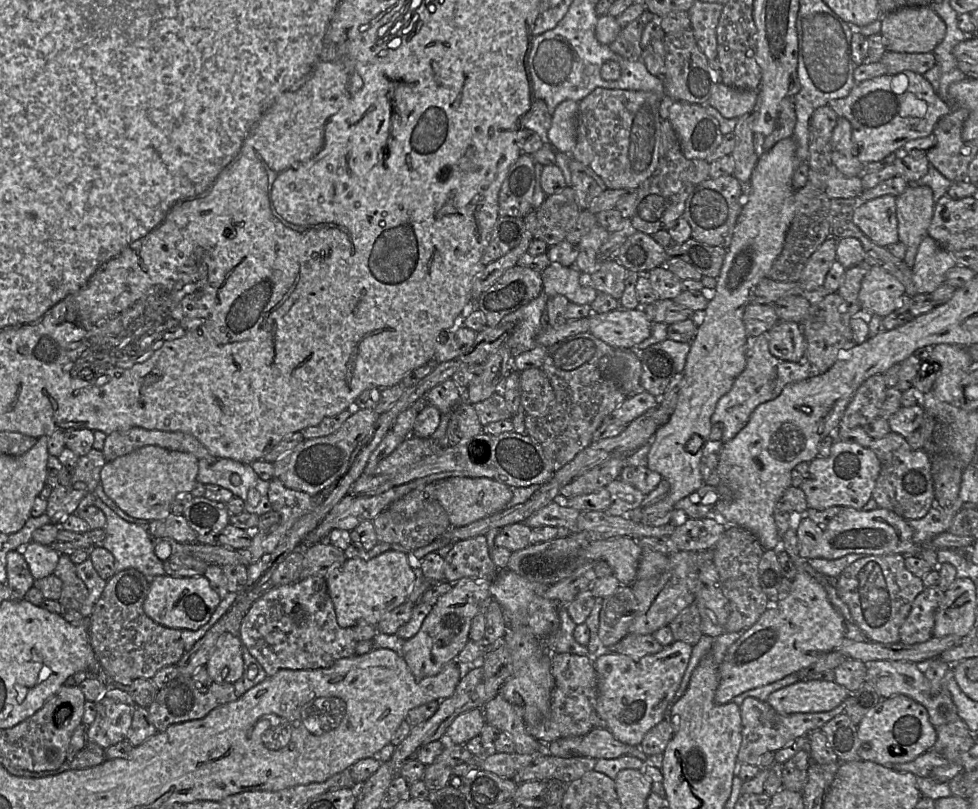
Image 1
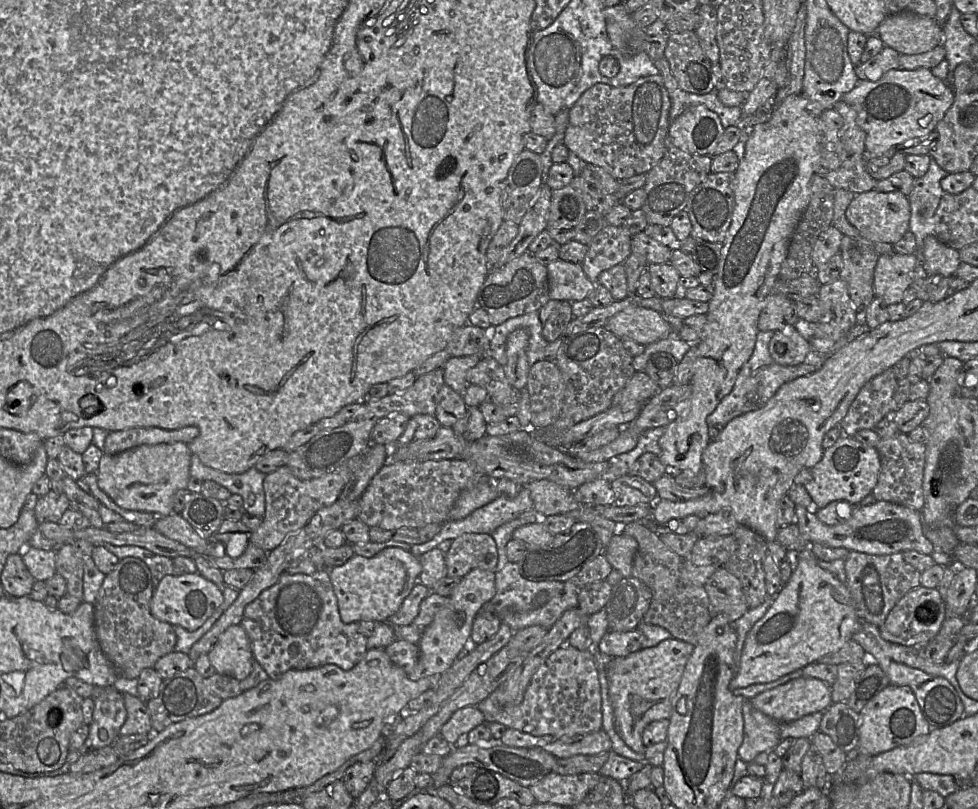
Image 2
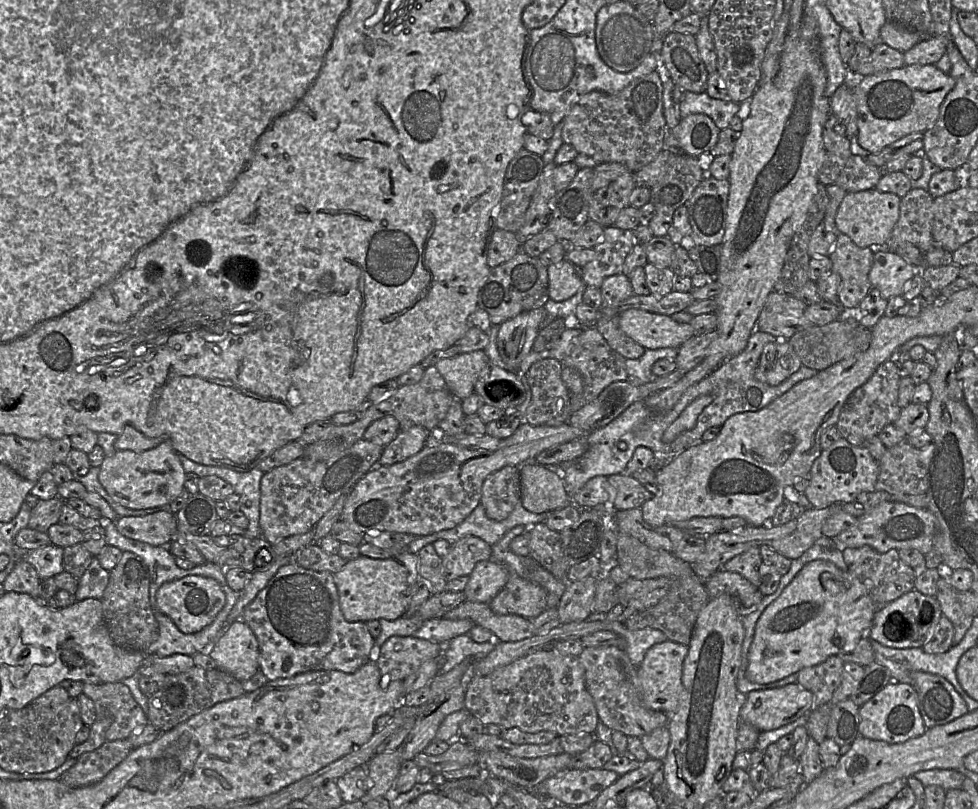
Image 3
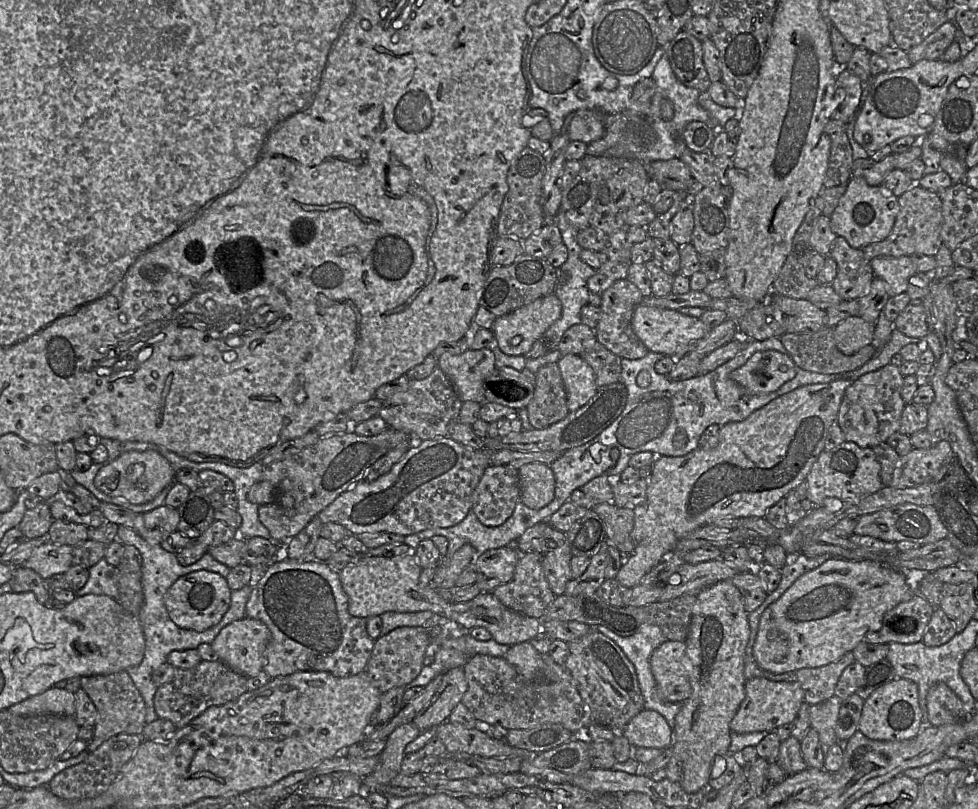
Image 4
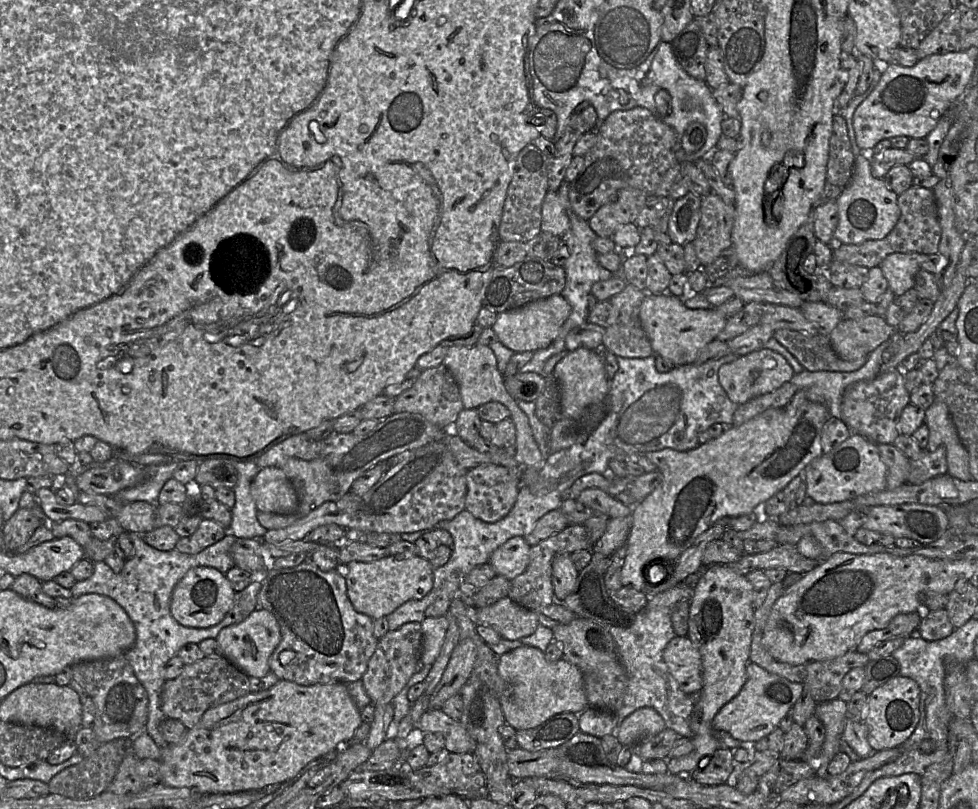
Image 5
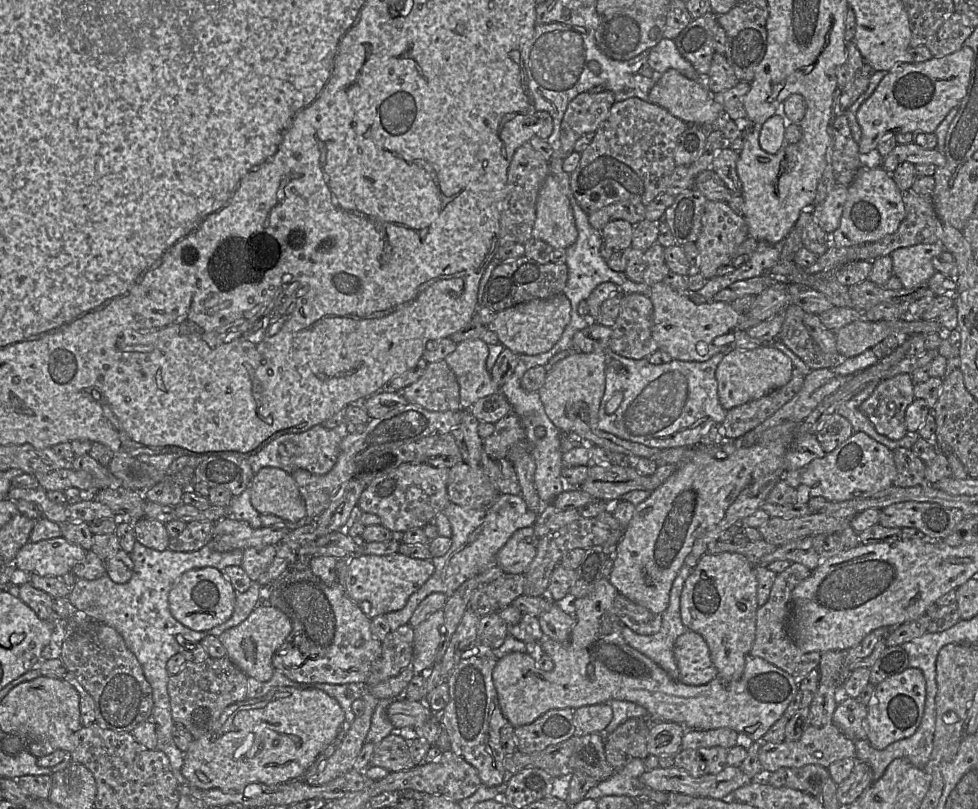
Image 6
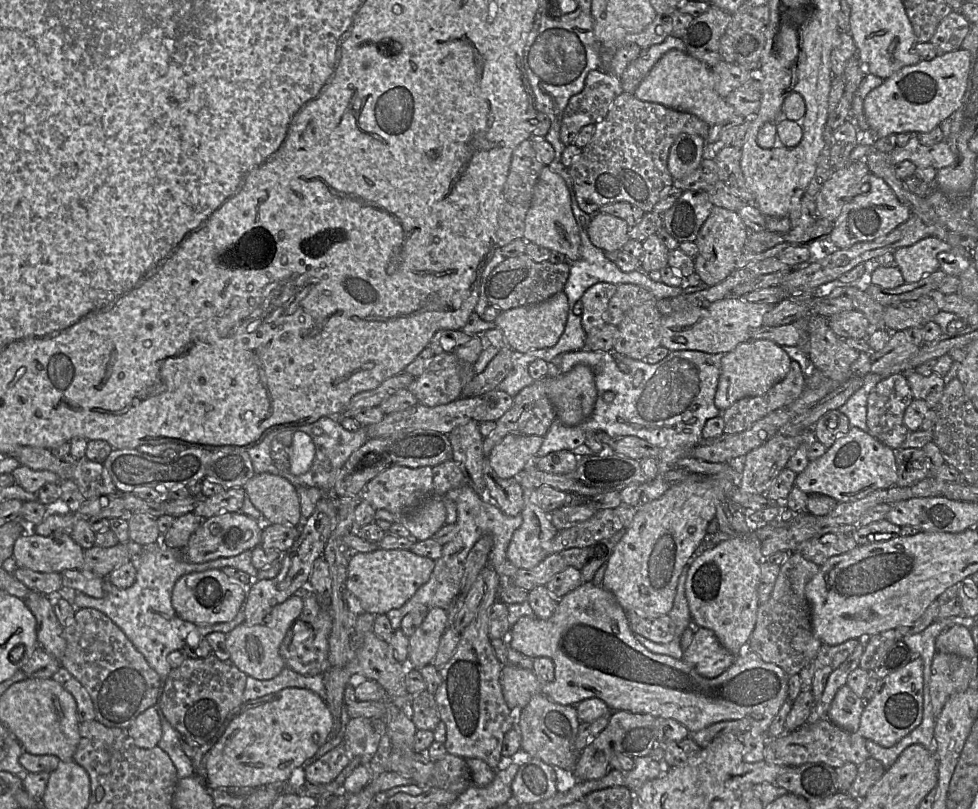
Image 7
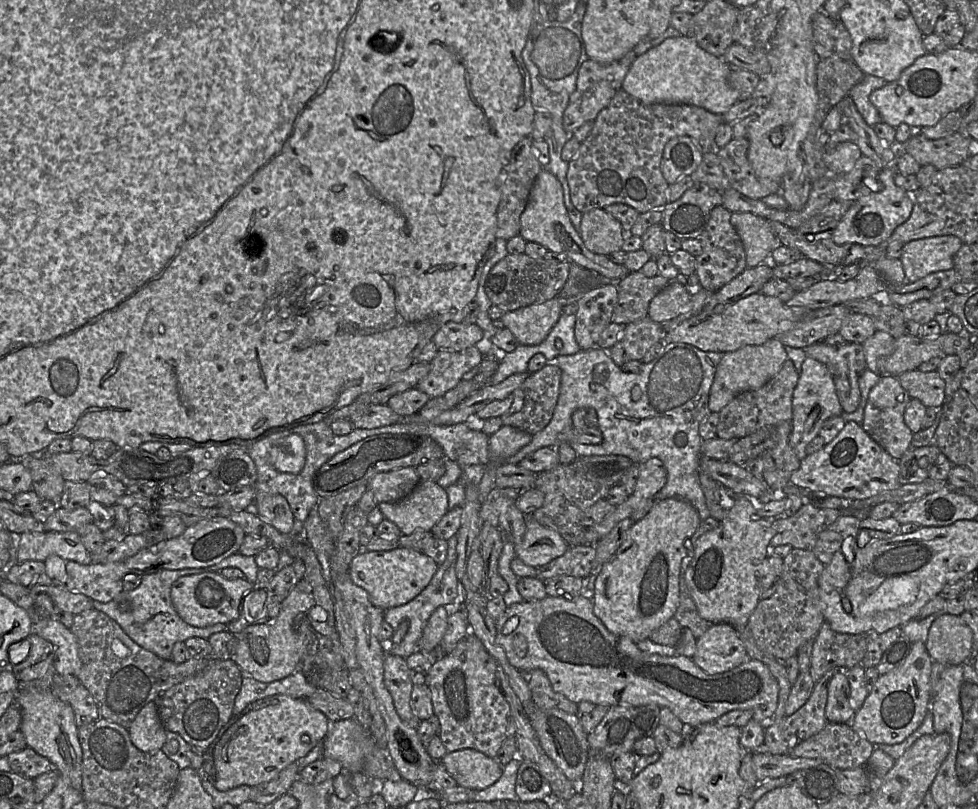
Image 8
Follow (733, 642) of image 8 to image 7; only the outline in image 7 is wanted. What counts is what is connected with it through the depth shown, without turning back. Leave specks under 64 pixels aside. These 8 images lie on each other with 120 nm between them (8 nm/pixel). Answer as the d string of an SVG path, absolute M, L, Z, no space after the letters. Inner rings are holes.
M701 627L695 628L692 643L684 651L683 659L701 676L715 678L735 662L736 656L721 645L712 630Z

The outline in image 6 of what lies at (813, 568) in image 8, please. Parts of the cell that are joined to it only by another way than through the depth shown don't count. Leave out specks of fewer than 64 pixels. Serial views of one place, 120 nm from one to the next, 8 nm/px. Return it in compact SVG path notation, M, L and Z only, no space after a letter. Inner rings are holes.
M792 563L777 574L767 602L757 610L756 636L750 655L758 657L790 674L798 683L820 663L820 652L803 653L790 637L787 622L791 608L791 594L794 588L811 575L813 571L800 563Z

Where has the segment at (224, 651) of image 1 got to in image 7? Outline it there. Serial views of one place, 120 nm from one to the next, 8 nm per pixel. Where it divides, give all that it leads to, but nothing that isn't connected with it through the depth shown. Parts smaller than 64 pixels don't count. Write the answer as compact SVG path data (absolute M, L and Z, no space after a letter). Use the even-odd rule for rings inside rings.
M303 590L298 591L284 603L274 606L271 612L264 618L264 624L248 625L247 623L242 623L226 635L226 646L230 653L230 660L247 676L251 676L258 680L271 680L279 675L283 668L286 667L280 655L280 646L293 623L302 613L304 606L303 598L300 595L302 591Z

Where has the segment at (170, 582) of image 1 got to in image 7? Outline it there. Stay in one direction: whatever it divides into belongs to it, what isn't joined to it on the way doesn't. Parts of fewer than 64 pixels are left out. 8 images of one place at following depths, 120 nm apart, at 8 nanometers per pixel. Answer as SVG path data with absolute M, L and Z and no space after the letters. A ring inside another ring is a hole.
M220 569L193 572L182 576L174 585L172 606L181 619L198 626L229 622L243 608L248 588L229 578Z

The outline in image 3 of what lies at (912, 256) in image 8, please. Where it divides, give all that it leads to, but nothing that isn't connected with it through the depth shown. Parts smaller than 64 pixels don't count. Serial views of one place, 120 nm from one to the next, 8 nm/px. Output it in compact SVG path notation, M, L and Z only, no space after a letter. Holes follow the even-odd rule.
M877 251L869 273L869 281L888 300L902 296L909 281L919 273L916 267L893 251Z

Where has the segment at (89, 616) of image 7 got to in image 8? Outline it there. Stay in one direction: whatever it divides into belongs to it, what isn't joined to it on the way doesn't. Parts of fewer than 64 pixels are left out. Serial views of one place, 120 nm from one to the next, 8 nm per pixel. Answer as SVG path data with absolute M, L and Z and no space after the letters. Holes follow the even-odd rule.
M95 608L75 615L70 631L76 637L81 661L76 677L92 695L100 717L127 730L145 704L197 674L210 662L210 658L191 657L183 663L162 659L137 645L114 620Z

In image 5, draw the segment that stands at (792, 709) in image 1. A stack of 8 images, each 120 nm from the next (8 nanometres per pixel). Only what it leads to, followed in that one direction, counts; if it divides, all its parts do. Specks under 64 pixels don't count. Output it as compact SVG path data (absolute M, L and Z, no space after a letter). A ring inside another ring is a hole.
M753 662L746 667L747 680L740 692L726 703L712 720L714 731L724 731L741 742L757 742L779 727L780 721L800 698L803 683L791 682Z

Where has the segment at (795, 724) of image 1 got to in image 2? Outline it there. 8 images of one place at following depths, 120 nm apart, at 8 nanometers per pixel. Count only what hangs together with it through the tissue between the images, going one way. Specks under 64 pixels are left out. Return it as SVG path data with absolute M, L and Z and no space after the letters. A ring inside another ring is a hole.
M747 700L742 707L743 715L743 742L738 749L738 757L746 763L754 761L755 757L761 752L771 752L781 741L780 725L785 722L778 722L771 717L763 714Z

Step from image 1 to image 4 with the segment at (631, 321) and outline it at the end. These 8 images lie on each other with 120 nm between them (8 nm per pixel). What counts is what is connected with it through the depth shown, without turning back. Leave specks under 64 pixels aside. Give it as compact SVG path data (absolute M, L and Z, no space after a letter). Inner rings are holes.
M642 304L638 305L634 310L632 327L648 351L661 353L674 359L688 354L693 349L693 346L712 329L705 325L699 318L682 314L678 310L663 309Z

